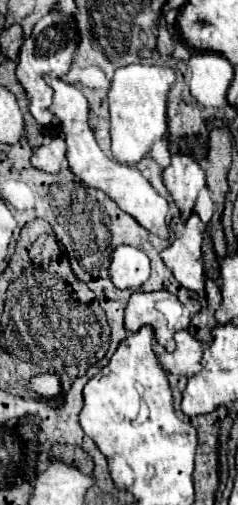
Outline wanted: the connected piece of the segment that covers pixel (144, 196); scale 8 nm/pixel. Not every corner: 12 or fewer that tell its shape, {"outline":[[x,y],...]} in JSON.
{"outline":[[45,76],[69,170],[167,240],[167,200],[129,164],[109,160],[81,90]]}

